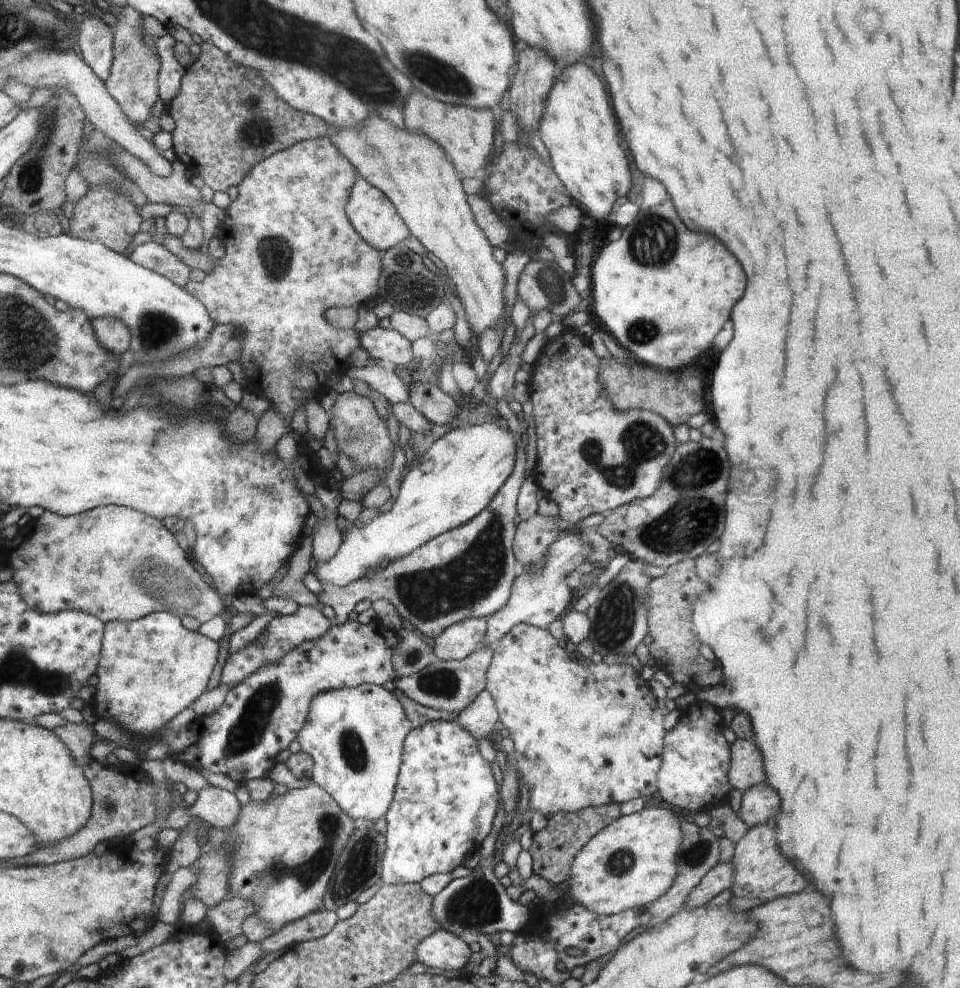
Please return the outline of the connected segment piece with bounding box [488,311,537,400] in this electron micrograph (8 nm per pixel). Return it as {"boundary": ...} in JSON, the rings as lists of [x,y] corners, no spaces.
{"boundary":[[[531,311],[524,328],[520,331],[520,336],[516,335],[514,338],[506,360],[502,360],[502,363],[490,378],[488,382],[490,400],[502,400],[510,397],[516,383],[514,375],[523,363],[522,352],[528,341],[537,334],[534,328],[534,316],[536,316],[536,312]]]}

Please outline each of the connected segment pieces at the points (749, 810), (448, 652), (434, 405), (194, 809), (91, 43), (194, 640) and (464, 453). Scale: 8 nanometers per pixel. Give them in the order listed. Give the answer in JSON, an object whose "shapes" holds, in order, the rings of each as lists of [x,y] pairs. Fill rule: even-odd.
{"shapes":[[[[767,782],[742,792],[738,816],[748,827],[774,820],[780,810],[778,791]]],[[[467,618],[433,638],[434,654],[441,661],[462,660],[479,648],[486,634],[487,619]]],[[[412,382],[408,392],[410,392],[409,403],[421,412],[432,426],[446,426],[459,414],[458,403],[439,385]]],[[[211,785],[200,790],[197,801],[190,808],[190,813],[210,822],[214,828],[230,830],[240,820],[240,809],[236,793]]],[[[90,13],[80,24],[78,42],[85,61],[103,81],[108,82],[116,58],[115,28]]],[[[162,611],[132,622],[110,622],[104,639],[103,661],[95,685],[95,705],[100,719],[110,720],[126,730],[145,737],[156,736],[164,726],[193,706],[210,686],[216,664],[220,662],[220,641],[210,639],[199,631],[190,630],[183,617]]],[[[473,422],[472,426],[466,429],[450,429],[444,436],[435,439],[426,454],[416,460],[416,466],[405,470],[395,502],[390,502],[380,516],[369,524],[357,524],[343,535],[336,556],[316,568],[316,578],[320,582],[328,582],[338,587],[351,585],[358,578],[371,574],[372,570],[380,570],[398,558],[407,557],[412,550],[426,545],[432,538],[466,525],[491,504],[506,484],[514,472],[516,456],[517,443],[514,435],[509,429],[496,423]]]]}

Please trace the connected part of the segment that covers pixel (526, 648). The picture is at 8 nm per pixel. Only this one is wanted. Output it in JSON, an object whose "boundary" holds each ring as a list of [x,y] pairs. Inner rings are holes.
{"boundary":[[[520,623],[516,625],[510,633],[507,633],[502,640],[496,640],[492,644],[493,657],[487,670],[486,689],[496,704],[498,719],[501,720],[505,728],[508,728],[509,738],[514,742],[516,763],[522,785],[528,786],[530,790],[530,808],[538,814],[543,814],[549,818],[556,812],[577,812],[586,807],[599,807],[618,803],[622,805],[626,801],[634,798],[645,798],[652,796],[656,792],[656,778],[659,778],[659,770],[662,768],[662,748],[666,748],[664,738],[664,726],[662,726],[662,714],[656,706],[656,698],[650,692],[650,688],[644,684],[644,680],[630,668],[629,664],[607,664],[600,662],[597,664],[580,664],[570,660],[566,650],[556,642],[556,638],[546,632],[546,629]]]}

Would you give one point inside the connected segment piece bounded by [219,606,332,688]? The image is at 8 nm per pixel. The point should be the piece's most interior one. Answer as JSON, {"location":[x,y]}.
{"location":[283,633]}

